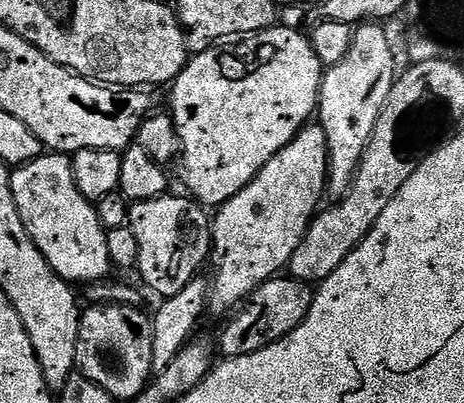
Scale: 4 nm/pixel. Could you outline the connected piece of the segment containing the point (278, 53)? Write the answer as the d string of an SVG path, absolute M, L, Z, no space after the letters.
M272 26L265 29L264 32L254 32L251 36L224 43L222 46L207 48L204 52L192 55L181 70L179 77L169 88L169 91L171 91L169 115L175 121L175 129L179 134L181 161L183 160L183 184L188 188L184 189L204 206L212 206L211 204L222 206L226 200L232 200L238 192L245 190L245 186L249 186L249 182L253 182L253 178L257 178L257 174L266 166L269 158L273 158L278 152L285 150L285 146L289 146L289 142L293 142L293 138L298 134L300 128L312 119L310 116L316 115L324 73L325 65L315 53L315 48L310 39L300 29L284 26Z

